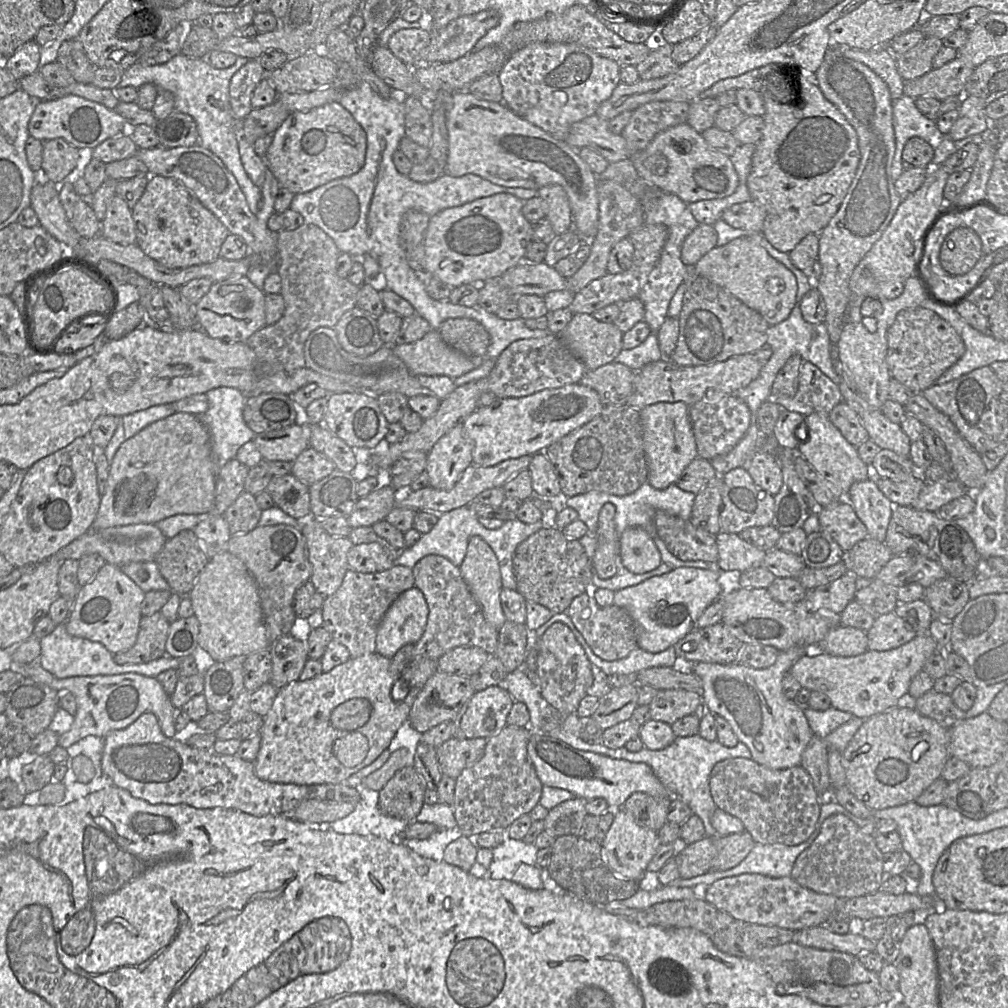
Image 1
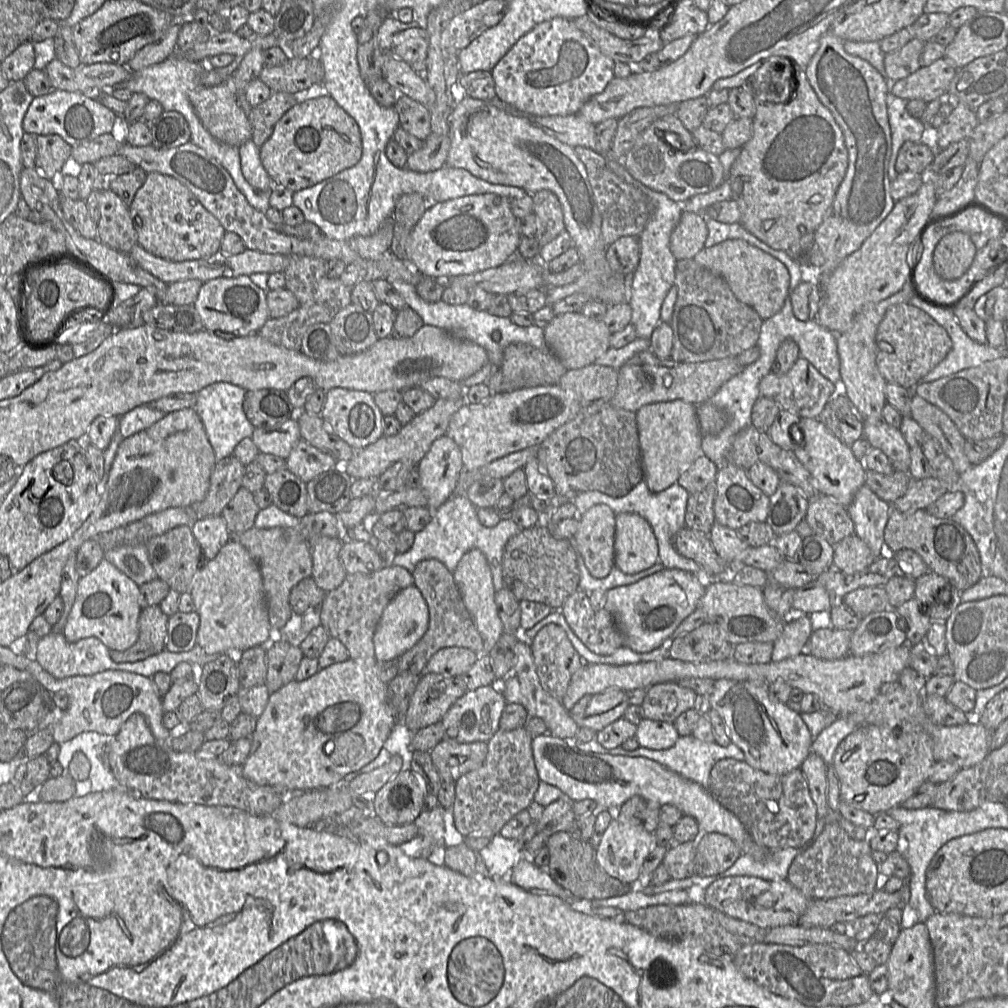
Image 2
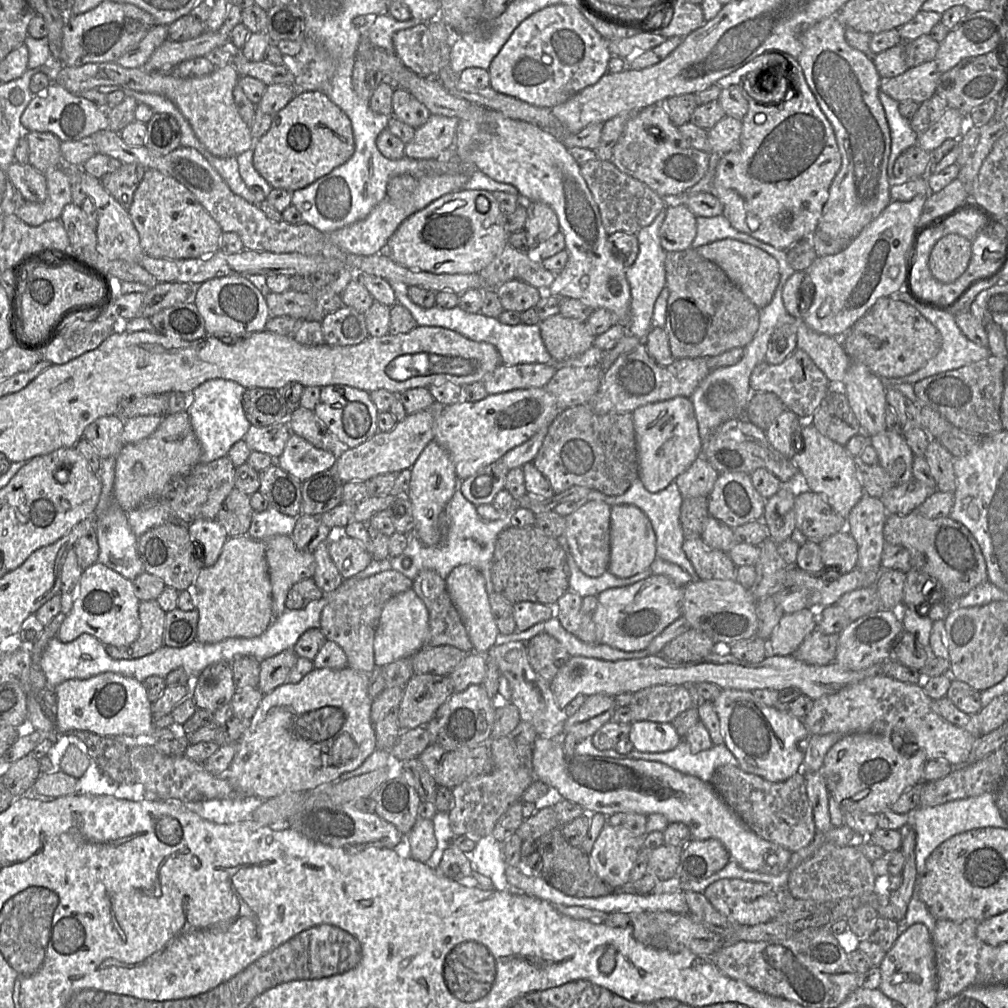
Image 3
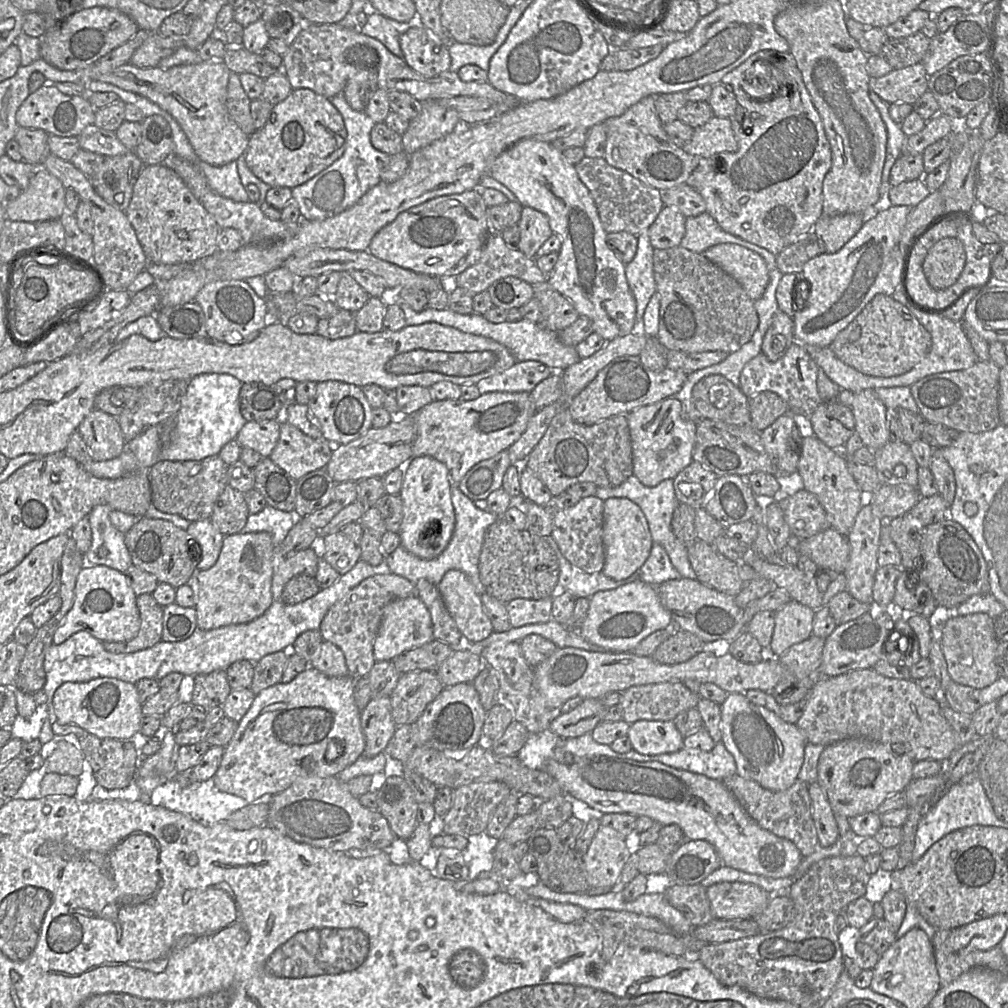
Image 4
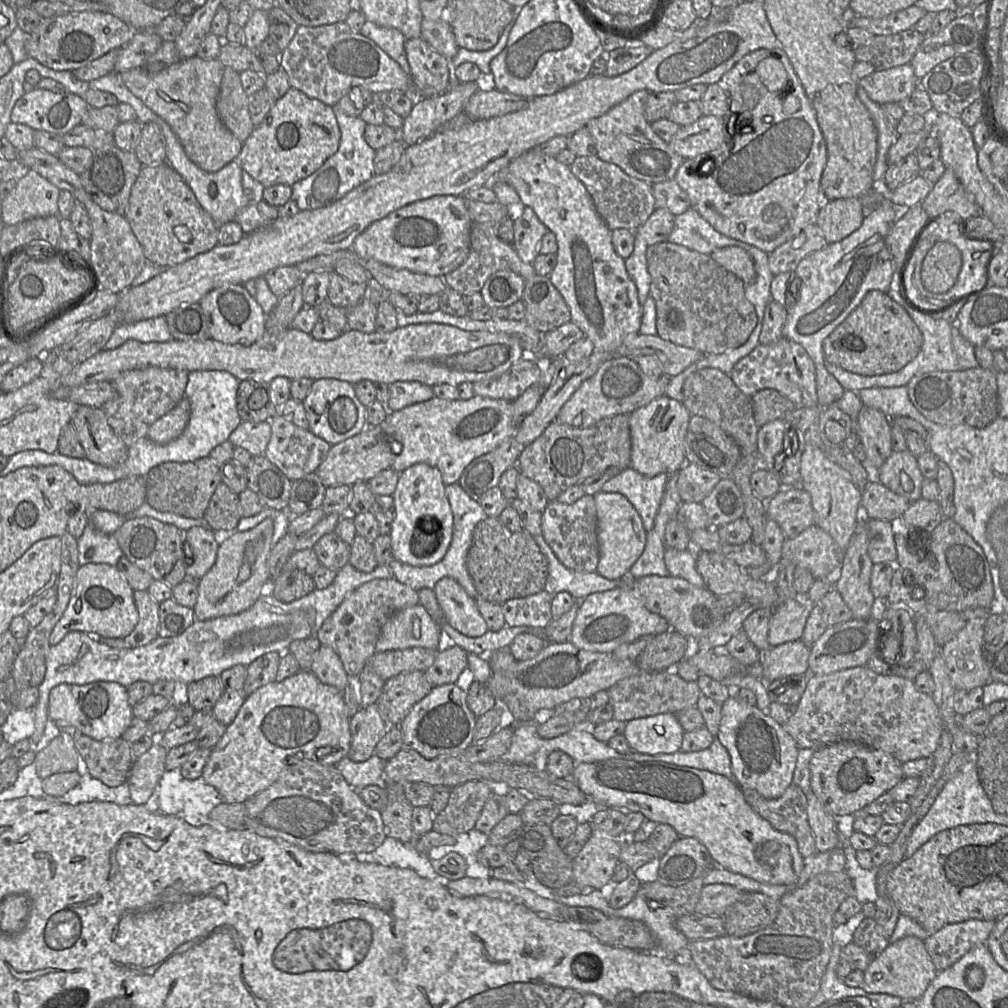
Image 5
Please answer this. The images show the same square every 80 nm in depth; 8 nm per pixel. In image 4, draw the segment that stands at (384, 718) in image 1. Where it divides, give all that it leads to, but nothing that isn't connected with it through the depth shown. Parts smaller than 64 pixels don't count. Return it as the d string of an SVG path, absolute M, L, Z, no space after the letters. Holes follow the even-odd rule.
M308 667L289 683L278 683L264 689L238 722L237 730L224 748L220 766L213 782L226 792L254 803L264 795L275 795L286 790L300 777L321 778L337 776L363 755L366 741L361 727L361 710L354 697L355 680L351 676L329 677L319 670ZM332 740L342 744L343 753L336 759L327 760L327 747Z

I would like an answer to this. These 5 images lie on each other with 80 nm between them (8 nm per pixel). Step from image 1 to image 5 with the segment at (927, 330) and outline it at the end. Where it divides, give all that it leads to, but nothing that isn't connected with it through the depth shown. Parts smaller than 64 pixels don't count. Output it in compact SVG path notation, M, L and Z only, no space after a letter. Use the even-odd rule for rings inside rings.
M870 291L861 304L823 341L824 358L847 371L883 375L901 370L919 353L923 335L908 312L887 293Z

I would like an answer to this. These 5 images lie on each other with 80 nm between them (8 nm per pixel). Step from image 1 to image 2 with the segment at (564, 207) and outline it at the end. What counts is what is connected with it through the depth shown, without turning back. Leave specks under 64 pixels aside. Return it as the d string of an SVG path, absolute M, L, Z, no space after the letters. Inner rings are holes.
M548 190L536 192L532 199L537 223L535 239L544 246L565 230L562 207L556 195Z

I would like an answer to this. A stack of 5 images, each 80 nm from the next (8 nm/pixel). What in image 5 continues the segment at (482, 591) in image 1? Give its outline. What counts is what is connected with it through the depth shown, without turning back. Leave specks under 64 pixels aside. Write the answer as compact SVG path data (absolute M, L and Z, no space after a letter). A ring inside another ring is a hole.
M451 577L440 579L433 589L444 621L467 637L480 637L488 631L476 601Z

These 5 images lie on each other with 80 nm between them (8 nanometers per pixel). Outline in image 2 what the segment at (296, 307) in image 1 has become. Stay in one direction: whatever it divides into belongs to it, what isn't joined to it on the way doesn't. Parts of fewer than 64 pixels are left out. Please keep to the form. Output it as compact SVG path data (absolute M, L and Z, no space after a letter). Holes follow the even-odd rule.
M289 255L289 263L284 270L285 288L290 290L299 302L297 309L280 318L269 318L257 332L269 342L290 350L301 351L302 338L307 329L316 323L330 323L334 316L351 304L351 288L339 278L327 276L327 263L320 258Z

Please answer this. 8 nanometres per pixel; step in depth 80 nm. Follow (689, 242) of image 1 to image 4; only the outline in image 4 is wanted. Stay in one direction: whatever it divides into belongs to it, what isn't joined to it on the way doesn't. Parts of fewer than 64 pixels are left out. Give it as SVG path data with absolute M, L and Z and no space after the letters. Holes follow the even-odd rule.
M664 206L655 221L647 229L654 249L680 246L685 234L686 217L678 210Z

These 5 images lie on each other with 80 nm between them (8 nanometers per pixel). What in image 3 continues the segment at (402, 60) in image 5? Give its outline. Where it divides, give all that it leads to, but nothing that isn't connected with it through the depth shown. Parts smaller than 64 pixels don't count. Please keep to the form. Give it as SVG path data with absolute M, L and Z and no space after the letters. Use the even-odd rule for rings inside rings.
M382 13L370 19L364 31L364 37L367 37L374 45L390 53L395 53L393 44L394 33L414 27L419 23L421 22L415 18L407 21L398 21L388 13Z

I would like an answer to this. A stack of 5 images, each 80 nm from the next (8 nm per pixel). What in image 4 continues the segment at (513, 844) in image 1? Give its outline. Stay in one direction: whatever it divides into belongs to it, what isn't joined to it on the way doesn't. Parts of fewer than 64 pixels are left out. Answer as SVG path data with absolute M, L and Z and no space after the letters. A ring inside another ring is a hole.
M486 832L470 835L468 844L464 850L459 851L452 848L439 848L440 855L452 857L461 852L469 868L469 880L474 880L482 872L491 874L493 869L493 851L498 843L498 839L493 838Z

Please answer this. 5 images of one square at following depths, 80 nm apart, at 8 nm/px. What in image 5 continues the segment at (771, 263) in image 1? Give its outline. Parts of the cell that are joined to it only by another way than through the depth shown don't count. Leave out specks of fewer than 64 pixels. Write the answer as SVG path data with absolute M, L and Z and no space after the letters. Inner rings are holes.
M728 246L716 249L709 256L721 267L740 278L745 285L755 281L756 271L753 259L744 249Z

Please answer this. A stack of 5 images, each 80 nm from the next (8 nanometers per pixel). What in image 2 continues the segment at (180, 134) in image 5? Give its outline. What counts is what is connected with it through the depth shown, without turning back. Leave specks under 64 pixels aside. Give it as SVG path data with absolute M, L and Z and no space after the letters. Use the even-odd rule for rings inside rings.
M57 59L48 63L44 72L54 89L82 93L101 88L111 94L113 85L128 80L133 73L126 65L98 62L70 68ZM233 75L216 86L199 86L189 93L189 100L204 128L221 143L240 147L252 139L252 126L247 113L239 106Z

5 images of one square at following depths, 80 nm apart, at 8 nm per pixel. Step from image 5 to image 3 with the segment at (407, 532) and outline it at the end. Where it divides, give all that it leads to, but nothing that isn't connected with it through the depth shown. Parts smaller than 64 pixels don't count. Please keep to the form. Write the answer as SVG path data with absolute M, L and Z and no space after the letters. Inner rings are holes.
M431 441L410 470L411 479L407 497L412 504L414 533L424 545L435 546L442 540L440 515L459 486L455 465L449 453L436 441Z

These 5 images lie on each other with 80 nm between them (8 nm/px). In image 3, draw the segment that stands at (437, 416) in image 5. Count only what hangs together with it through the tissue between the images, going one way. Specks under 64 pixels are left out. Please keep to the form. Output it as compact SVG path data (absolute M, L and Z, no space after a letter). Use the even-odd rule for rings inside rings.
M543 388L490 394L477 402L461 400L440 410L434 424L434 441L451 456L460 484L481 468L500 460L543 427L550 426L560 412L555 397Z

